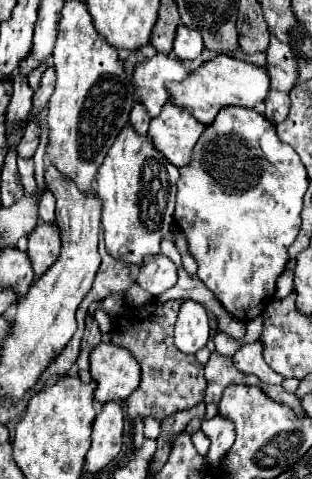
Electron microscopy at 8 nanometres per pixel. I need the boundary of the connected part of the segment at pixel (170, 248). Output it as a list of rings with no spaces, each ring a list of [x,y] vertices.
[[[164,238],[164,242],[160,242],[160,252],[162,252],[164,256],[168,256],[168,258],[176,264],[177,268],[183,268],[183,264],[180,262],[180,254],[178,254],[178,250],[176,250],[176,246],[174,246],[172,240]]]

